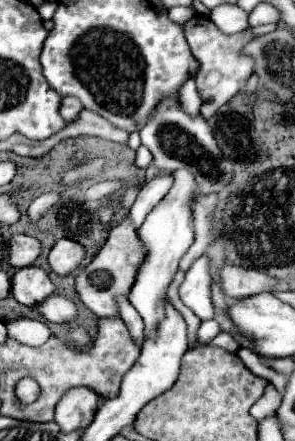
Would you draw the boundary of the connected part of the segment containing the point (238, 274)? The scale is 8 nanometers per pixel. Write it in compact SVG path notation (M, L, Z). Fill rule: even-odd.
M225 264L225 268L221 268L221 282L225 294L233 300L249 298L261 292L275 292L275 284L277 284L275 278L259 270L231 266L231 264Z

